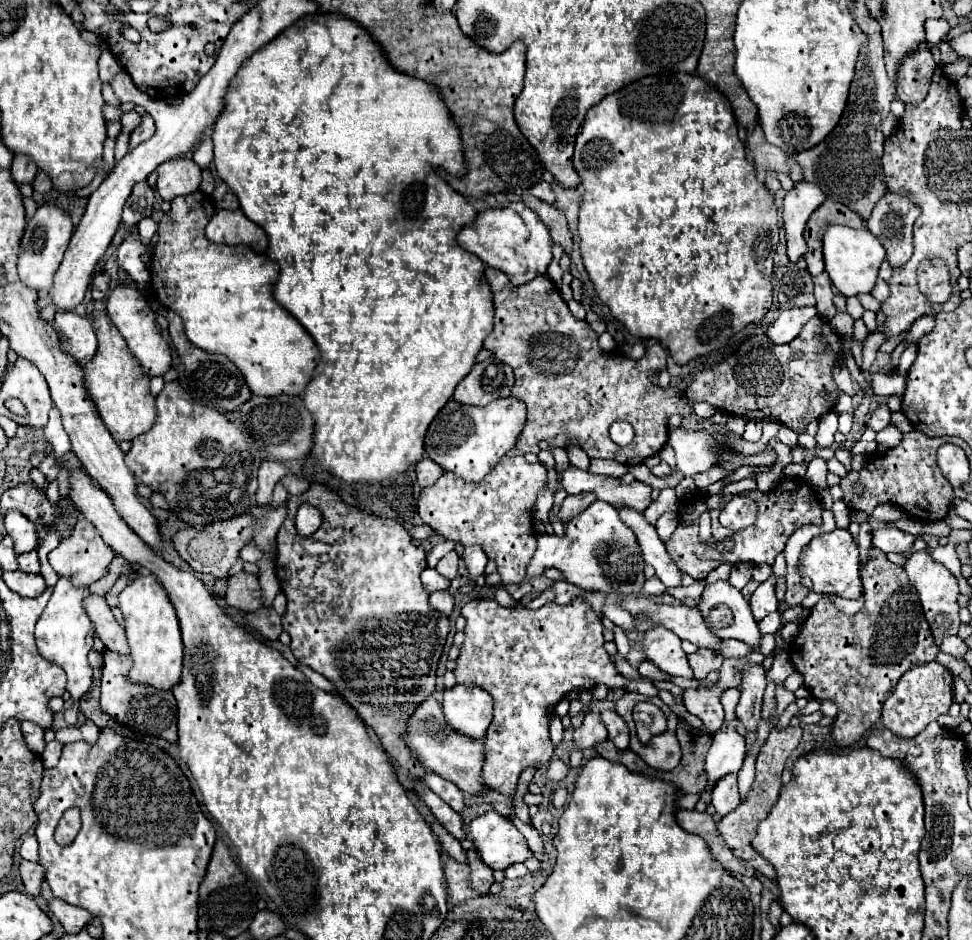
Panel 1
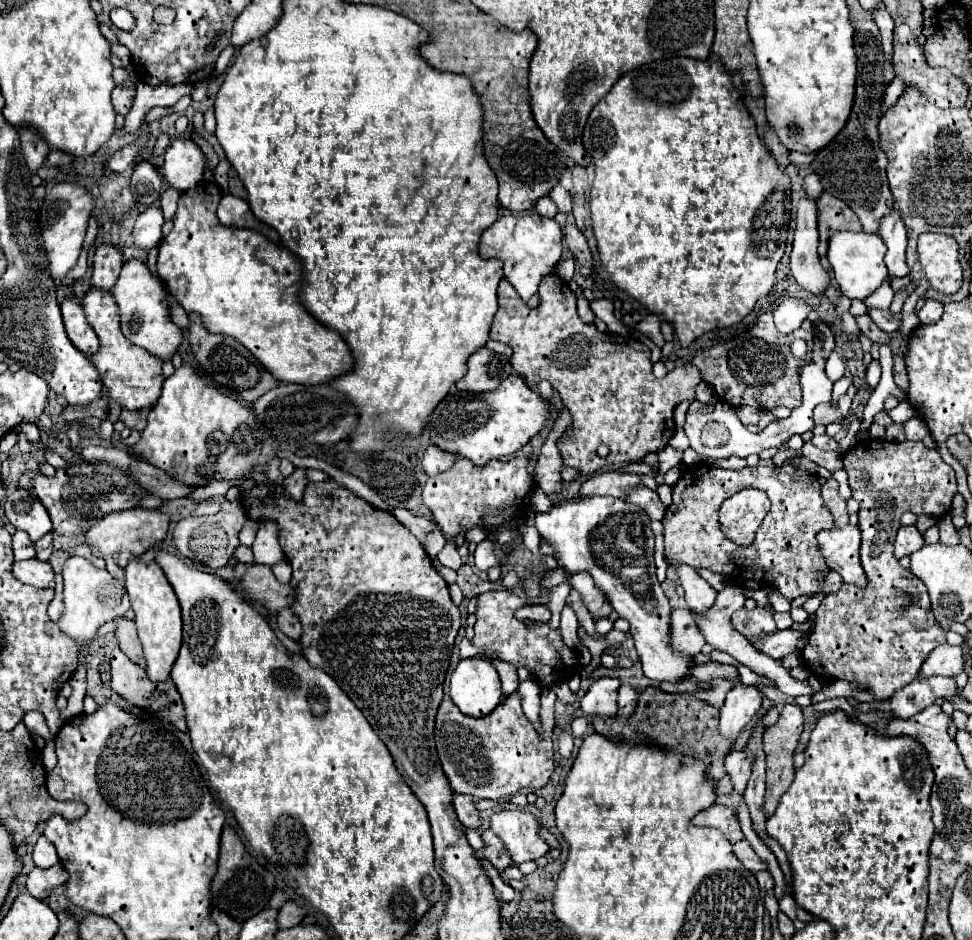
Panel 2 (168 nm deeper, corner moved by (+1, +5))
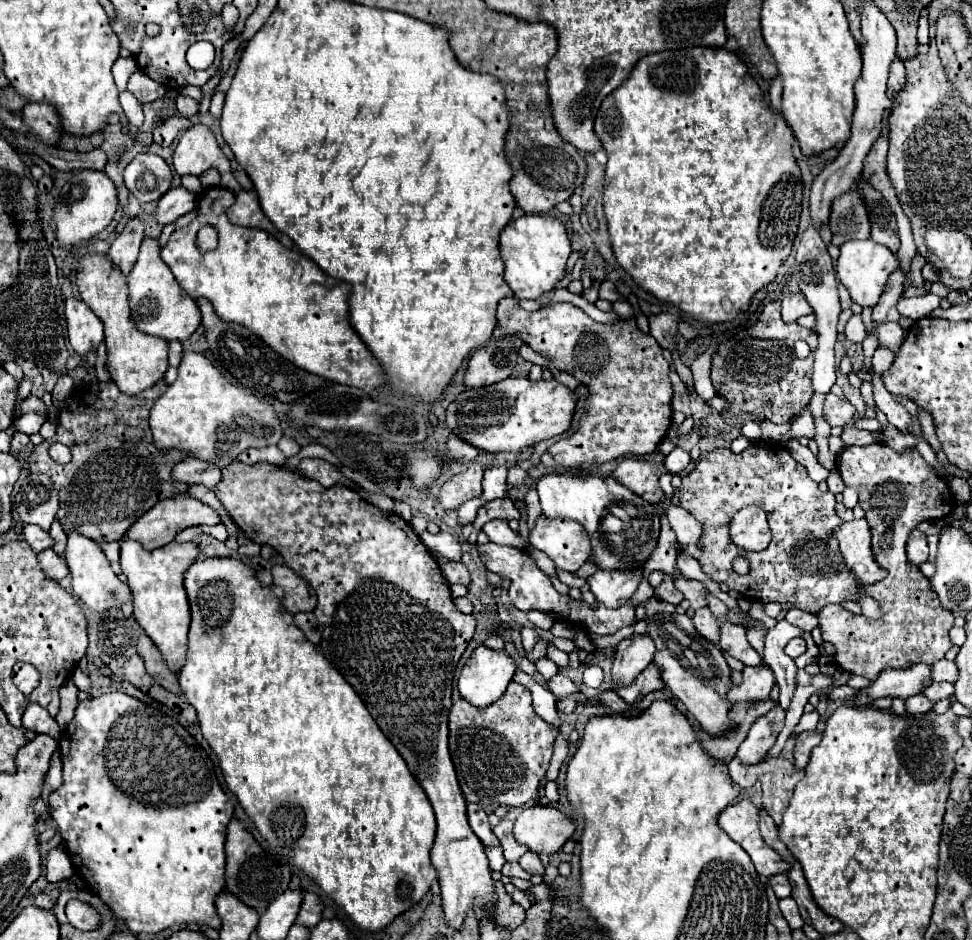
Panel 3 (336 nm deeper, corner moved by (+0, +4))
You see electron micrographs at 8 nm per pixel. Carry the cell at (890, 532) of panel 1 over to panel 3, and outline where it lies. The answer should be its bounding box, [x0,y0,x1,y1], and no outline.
[906,529,928,565]

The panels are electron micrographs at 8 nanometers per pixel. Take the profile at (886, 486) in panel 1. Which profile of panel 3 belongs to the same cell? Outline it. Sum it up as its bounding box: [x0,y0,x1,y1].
[818,443,956,681]

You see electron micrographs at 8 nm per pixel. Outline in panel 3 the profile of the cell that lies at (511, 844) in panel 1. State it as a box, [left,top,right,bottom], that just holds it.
[514,805,574,853]

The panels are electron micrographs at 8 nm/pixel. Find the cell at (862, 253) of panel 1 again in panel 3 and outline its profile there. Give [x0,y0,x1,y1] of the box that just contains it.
[836,239,898,307]

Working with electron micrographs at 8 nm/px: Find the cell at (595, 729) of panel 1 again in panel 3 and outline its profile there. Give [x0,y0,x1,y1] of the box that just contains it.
[610,635,654,691]

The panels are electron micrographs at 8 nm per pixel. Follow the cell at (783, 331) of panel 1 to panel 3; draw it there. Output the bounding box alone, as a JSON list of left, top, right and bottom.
[782,295,812,323]

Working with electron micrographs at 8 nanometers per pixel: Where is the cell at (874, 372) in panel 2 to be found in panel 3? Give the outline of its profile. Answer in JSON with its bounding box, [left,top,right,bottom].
[872,347,894,375]

